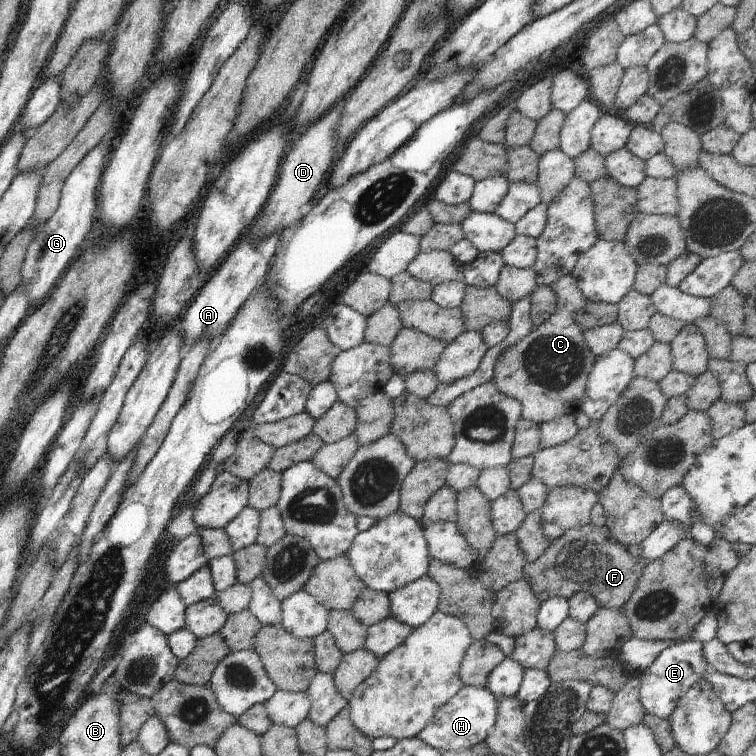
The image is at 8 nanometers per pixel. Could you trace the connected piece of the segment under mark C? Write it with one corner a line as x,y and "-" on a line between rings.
566,275
551,284
557,296
556,312
544,324
537,326
536,330
530,332
526,338
512,344
504,352
500,352
500,356
496,358
492,378
496,390
518,400
522,405
521,418
539,425
554,420
555,417
576,415
580,412
580,402
586,396
588,374
590,374
594,360
596,360
594,354
586,346
583,330
576,324
577,315
586,306
587,300
584,298
584,294
578,290
578,285
575,282
574,276

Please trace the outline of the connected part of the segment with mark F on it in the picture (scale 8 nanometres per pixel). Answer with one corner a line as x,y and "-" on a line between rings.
590,522
582,528
568,530
560,538
551,541
548,548
534,562
524,565
523,578
527,579
530,588
541,601
552,597
570,599
582,591
594,597
599,607
622,609
632,596
642,569
647,564
648,560
642,558
639,545
626,546
619,543
611,536
606,526
600,527

